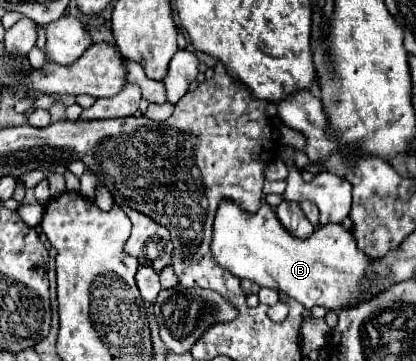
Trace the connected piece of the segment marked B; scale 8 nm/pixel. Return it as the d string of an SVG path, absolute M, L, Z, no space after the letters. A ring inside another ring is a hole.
M221 200L213 222L211 254L215 262L233 276L251 280L261 288L283 292L301 302L307 310L313 306L323 306L327 310L351 308L381 294L381 290L371 292L373 280L367 276L367 268L371 268L375 260L359 250L349 230L341 224L325 224L309 238L295 238L281 226L275 210L267 202L253 214L233 200Z

